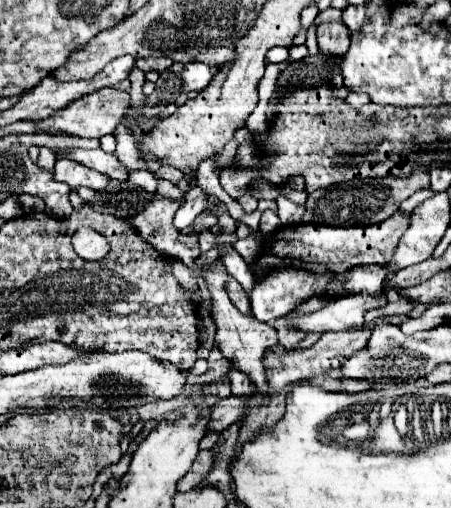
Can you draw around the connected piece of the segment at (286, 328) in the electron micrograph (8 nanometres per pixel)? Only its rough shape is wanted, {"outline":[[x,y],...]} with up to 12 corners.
{"outline":[[286,318],[274,320],[278,340],[286,350],[296,348],[304,334],[294,330]]}

